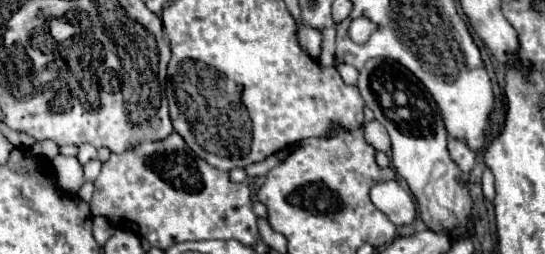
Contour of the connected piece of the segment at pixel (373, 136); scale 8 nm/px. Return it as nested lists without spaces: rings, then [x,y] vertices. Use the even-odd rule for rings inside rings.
[[[370,121],[364,125],[366,131],[366,141],[376,149],[376,151],[390,151],[390,137],[386,129],[378,121]]]

